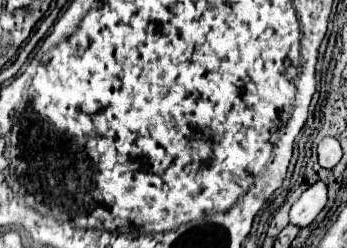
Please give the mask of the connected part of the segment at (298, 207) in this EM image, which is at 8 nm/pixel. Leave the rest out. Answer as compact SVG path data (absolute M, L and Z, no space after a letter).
M317 181L291 207L291 211L289 211L291 223L301 225L301 227L313 223L325 205L327 205L327 183Z

